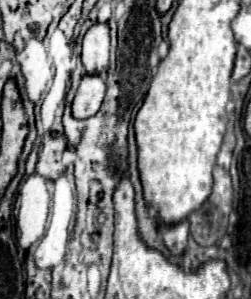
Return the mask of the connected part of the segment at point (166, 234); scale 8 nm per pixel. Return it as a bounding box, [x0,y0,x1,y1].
[158,222,188,256]

